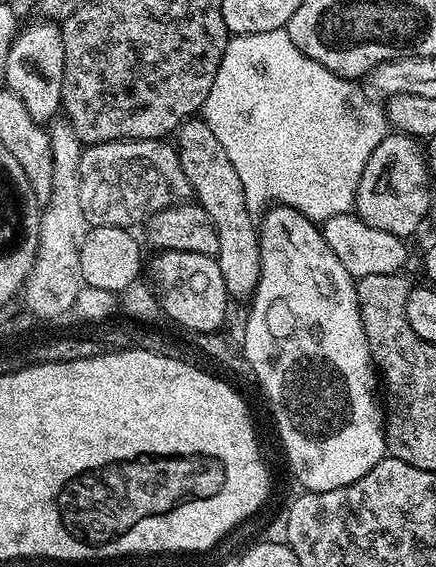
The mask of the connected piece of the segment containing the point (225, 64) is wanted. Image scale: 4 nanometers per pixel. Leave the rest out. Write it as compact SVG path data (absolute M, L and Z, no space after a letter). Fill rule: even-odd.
M285 28L268 30L264 34L234 36L227 41L220 66L217 68L216 78L212 82L212 89L201 106L200 114L220 146L224 147L228 160L235 167L236 174L240 177L241 188L244 190L246 207L250 209L251 213L261 213L273 204L287 204L289 208L300 210L300 214L318 222L325 222L334 215L354 212L354 199L360 182L360 174L364 174L364 166L368 162L368 158L372 158L372 150L376 150L376 146L380 146L380 142L388 134L388 121L383 105L381 103L373 104L358 87L359 85L355 81L345 80L342 76L332 74L327 68L320 66L320 62L303 54L292 42L292 38L287 34Z

